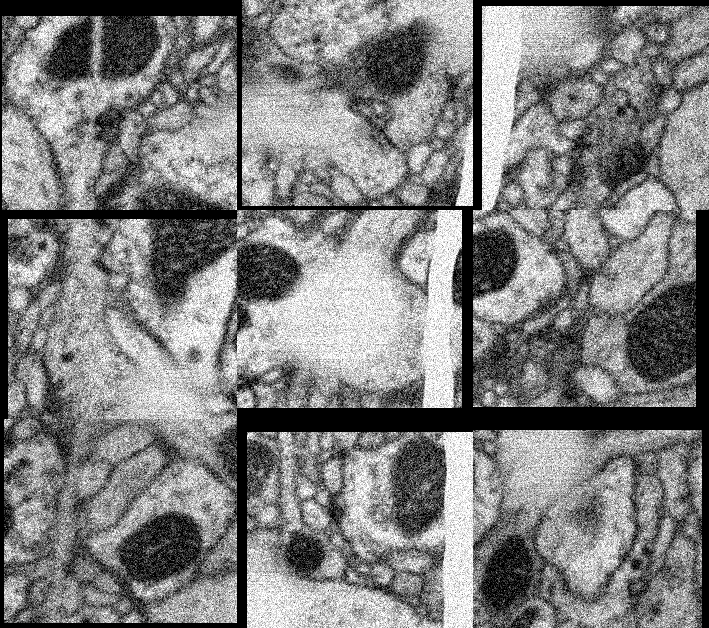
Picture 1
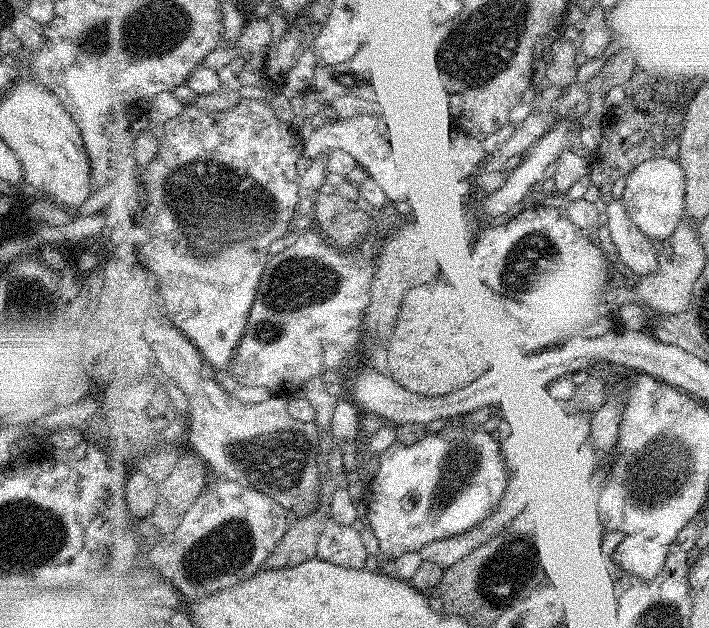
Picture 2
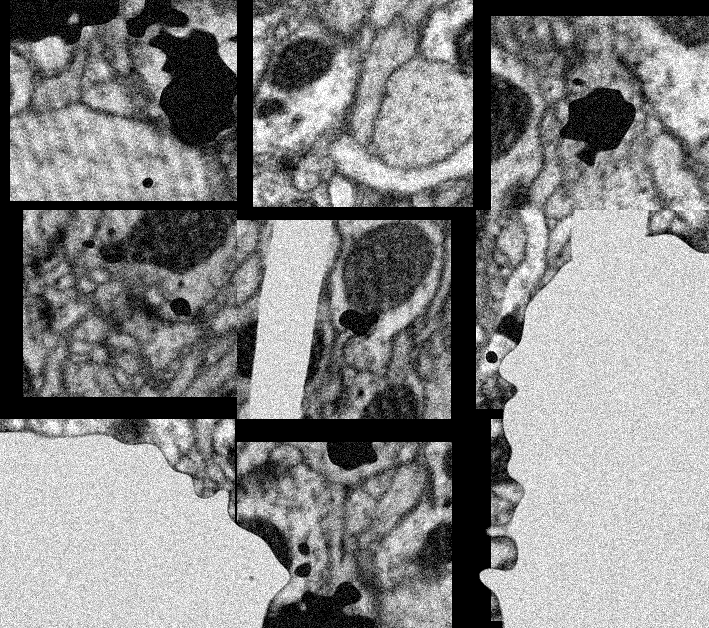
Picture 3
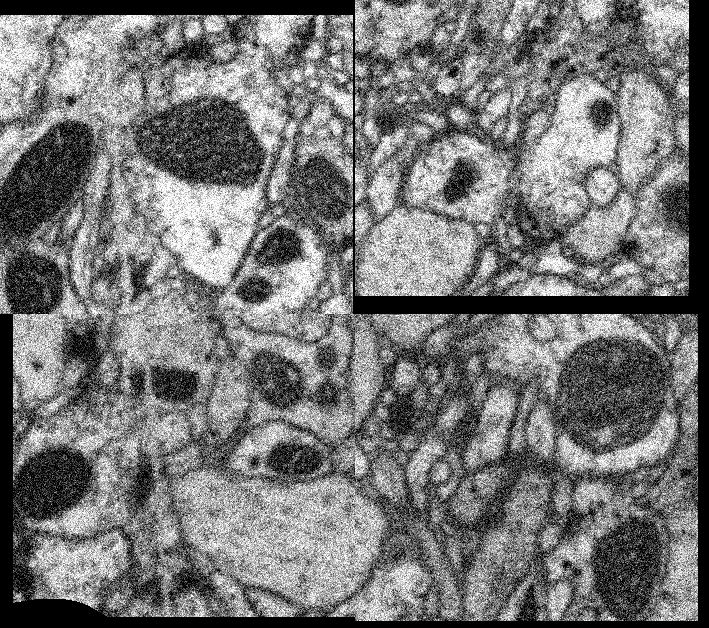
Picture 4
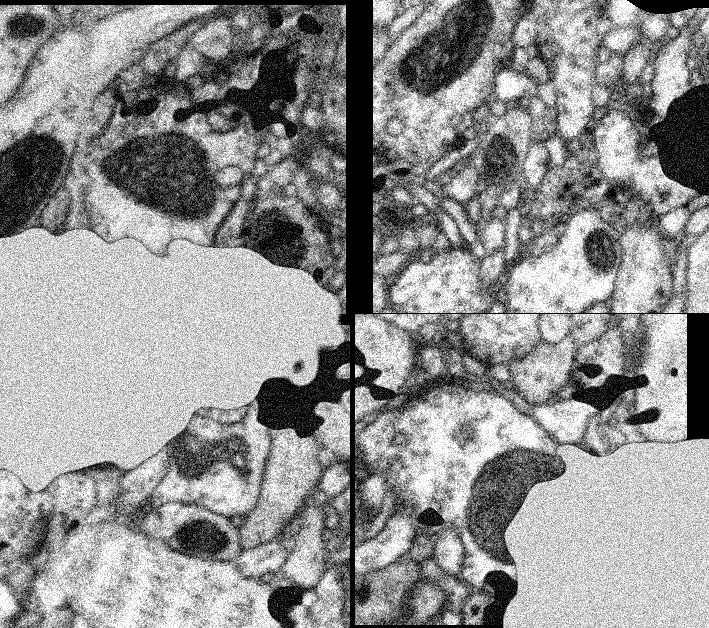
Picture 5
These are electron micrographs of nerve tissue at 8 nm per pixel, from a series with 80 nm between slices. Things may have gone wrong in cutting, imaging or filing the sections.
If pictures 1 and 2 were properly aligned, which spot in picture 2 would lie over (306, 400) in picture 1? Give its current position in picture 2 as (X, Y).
(369, 407)

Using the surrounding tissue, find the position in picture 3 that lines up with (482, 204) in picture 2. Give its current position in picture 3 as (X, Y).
(198, 381)

